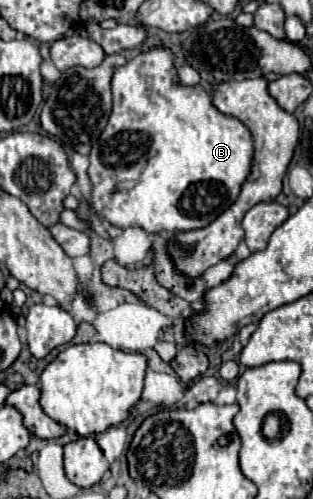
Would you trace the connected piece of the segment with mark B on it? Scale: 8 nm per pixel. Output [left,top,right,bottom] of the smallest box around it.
[88,47,254,233]

